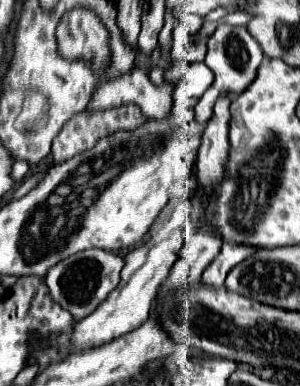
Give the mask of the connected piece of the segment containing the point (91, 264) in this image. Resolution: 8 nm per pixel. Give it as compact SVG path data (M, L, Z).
M89 248L89 250L83 250L83 252L77 252L69 258L63 258L61 262L57 262L49 272L47 272L47 286L49 286L49 292L53 296L53 300L69 310L77 320L89 316L105 298L111 290L117 288L119 284L119 272L123 268L123 258L113 254L113 252L107 252L107 250L101 250L101 248Z

